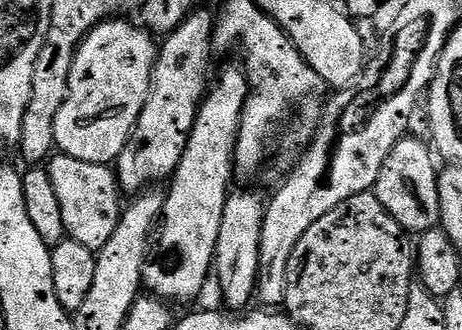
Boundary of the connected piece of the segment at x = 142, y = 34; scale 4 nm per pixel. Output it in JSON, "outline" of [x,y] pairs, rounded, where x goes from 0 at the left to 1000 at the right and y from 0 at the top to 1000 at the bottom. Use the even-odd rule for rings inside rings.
{"outline":[[[247,52],[216,70],[175,127],[162,161],[154,197],[149,279],[128,342],[119,342],[119,445],[130,467],[152,470],[190,494],[245,500],[251,497],[258,464],[266,464],[288,382],[301,367],[301,342],[310,342],[310,318],[327,270],[331,200],[344,158],[342,121],[312,79],[294,67],[277,70],[275,61],[271,52]]]}

